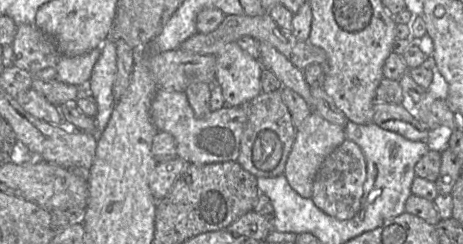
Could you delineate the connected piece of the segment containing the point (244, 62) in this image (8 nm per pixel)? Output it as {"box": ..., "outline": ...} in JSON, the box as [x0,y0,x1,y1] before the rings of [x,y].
{"box":[215,42,263,105],"outline":[[[237,42],[228,43],[216,54],[215,83],[222,89],[225,105],[246,105],[262,90],[263,67],[258,59],[247,54]]]}

